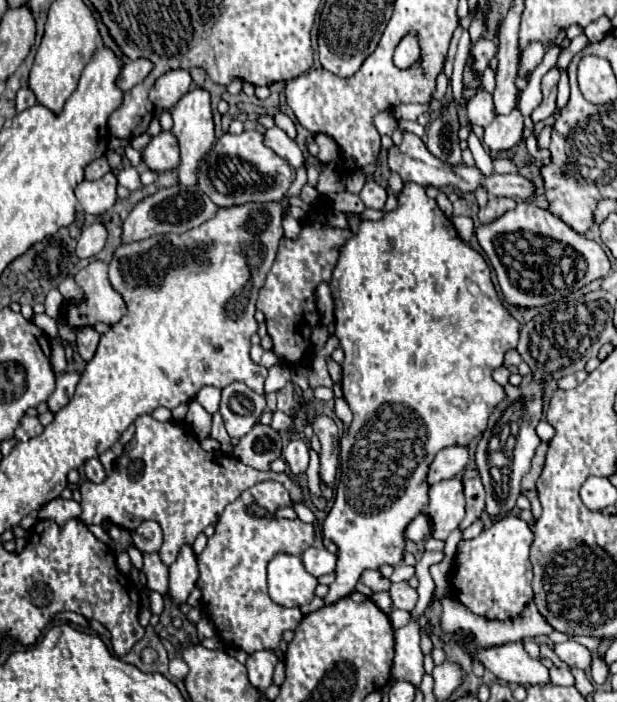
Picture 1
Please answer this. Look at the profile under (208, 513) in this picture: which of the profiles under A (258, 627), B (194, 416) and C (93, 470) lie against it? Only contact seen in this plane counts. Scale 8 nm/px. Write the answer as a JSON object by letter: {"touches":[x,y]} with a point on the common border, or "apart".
{"A":{"touches":[254,485]},"B":{"touches":[190,431]},"C":{"touches":[97,483]}}

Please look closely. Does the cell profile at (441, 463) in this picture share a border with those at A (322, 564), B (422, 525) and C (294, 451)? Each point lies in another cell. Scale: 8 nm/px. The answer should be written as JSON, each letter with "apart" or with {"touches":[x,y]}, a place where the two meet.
{"A":"apart","B":"apart","C":"apart"}

